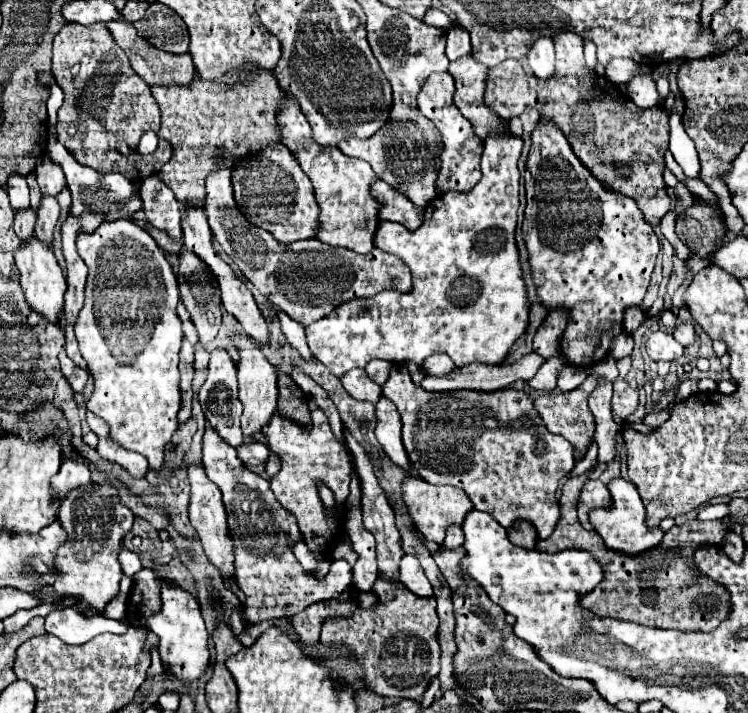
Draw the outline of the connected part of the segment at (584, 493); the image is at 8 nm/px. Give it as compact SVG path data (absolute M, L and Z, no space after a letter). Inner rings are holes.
M587 479L585 481L585 487L581 489L581 495L579 495L579 503L577 503L577 513L579 513L579 521L585 529L593 529L591 523L589 523L589 517L587 513L595 507L607 507L611 501L609 497L609 491L605 487L605 483L601 483L599 479Z

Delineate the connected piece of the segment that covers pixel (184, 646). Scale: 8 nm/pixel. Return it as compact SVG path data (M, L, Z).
M163 587L161 601L163 601L163 611L149 619L149 627L161 639L159 653L161 653L161 661L163 661L167 673L175 681L181 681L183 685L187 685L193 679L199 679L209 665L209 649L207 649L209 633L205 629L205 621L201 617L199 603L195 601L195 597L189 591L183 591L181 587Z

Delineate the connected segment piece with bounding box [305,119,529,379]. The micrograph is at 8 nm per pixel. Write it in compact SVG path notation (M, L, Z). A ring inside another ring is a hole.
M501 119L501 129L489 131L489 135L483 139L483 155L481 155L481 181L467 193L457 193L457 191L449 191L443 195L437 195L437 199L433 199L433 203L429 203L425 207L425 219L421 223L421 227L417 231L409 231L407 227L403 227L401 223L393 223L393 221L381 221L375 233L375 247L379 247L381 251L387 251L395 257L399 257L401 261L405 261L411 269L413 275L413 287L409 293L399 293L399 291L385 291L385 293L377 293L371 299L353 299L347 301L343 305L339 305L335 311L331 311L327 317L323 317L321 321L309 325L307 331L307 343L311 353L315 355L315 359L319 359L335 377L343 377L349 369L353 367L365 367L371 359L385 359L389 363L397 363L397 365L407 365L409 361L415 365L423 365L423 361L435 353L445 353L453 359L453 363L457 367L469 365L469 363L487 363L487 365L501 365L503 359L507 357L511 345L515 343L515 339L519 339L525 329L527 329L527 313L529 313L529 299L525 293L525 283L521 277L521 267L519 267L519 255L517 255L517 247L515 247L515 227L517 227L517 207L519 207L519 169L517 169L517 161L523 149L523 139L519 135L515 135L509 127L509 121Z

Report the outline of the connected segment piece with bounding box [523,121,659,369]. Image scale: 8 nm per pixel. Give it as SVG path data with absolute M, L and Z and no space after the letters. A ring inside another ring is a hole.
M537 123L535 131L533 131L533 145L527 157L527 167L525 167L525 191L527 191L527 209L525 209L525 221L523 221L523 237L525 237L525 247L529 253L529 265L531 265L531 277L533 283L537 287L537 295L541 297L543 305L547 305L547 313L551 315L555 309L563 309L569 317L569 323L563 331L561 337L561 355L565 357L565 361L569 361L569 365L573 367L581 367L581 369L589 369L595 363L603 361L605 357L609 357L609 349L613 343L613 337L617 337L623 331L623 317L625 311L629 307L641 307L641 301L645 297L645 291L649 287L649 279L655 267L655 257L659 253L659 241L657 235L653 231L653 227L643 219L643 213L639 211L637 203L631 197L625 197L617 191L609 191L603 187L603 183L599 183L599 179L595 179L595 175L591 171L587 171L587 167L575 157L573 149L569 147L565 135L561 131L557 131L557 127L553 123Z

